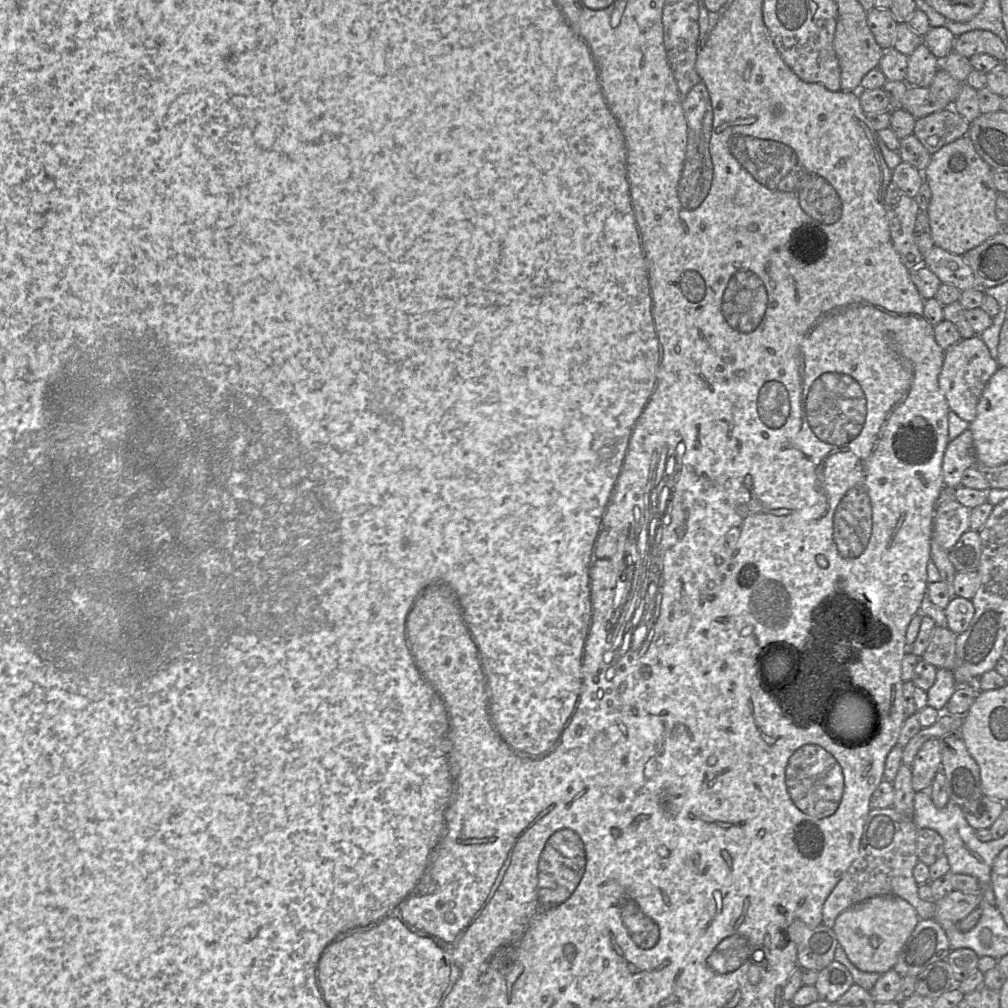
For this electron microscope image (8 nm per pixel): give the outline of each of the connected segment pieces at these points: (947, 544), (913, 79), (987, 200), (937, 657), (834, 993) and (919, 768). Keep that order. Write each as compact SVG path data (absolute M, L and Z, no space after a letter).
M952 499L935 508L932 539L949 551L961 535L970 529L970 508Z
M920 43L908 56L905 82L910 87L929 87L941 68L941 61Z
M967 135L932 154L928 166L922 173L931 190L927 214L935 246L949 253L963 255L1003 230L996 217L998 191L993 182L993 169L976 152Z
M936 625L921 658L937 669L944 668L953 672L957 664L956 638L957 635L948 627Z
M833 960L818 972L816 987L819 999L835 1003L853 985L849 970L840 962Z
M931 738L923 743L911 764L911 783L915 792L929 790L941 767L941 740Z

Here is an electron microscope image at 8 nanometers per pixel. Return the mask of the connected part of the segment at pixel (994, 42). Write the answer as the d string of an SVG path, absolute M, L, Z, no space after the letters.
M972 30L956 36L953 51L967 58L977 54L988 54L1003 63L1006 61L1006 46L988 30Z

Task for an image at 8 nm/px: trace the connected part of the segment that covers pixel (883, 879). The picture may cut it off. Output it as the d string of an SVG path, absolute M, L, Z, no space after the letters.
M893 806L871 809L863 828L857 858L852 862L840 881L826 898L822 907L822 924L832 928L837 916L849 907L880 895L895 895L909 902L920 919L934 919L936 902L925 901L918 895L918 885L913 877L913 869L918 862L916 855L917 826L912 818L901 814Z

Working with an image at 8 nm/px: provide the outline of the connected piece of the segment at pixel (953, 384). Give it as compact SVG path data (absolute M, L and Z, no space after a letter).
M974 335L971 338L962 338L946 349L943 365L938 376L938 385L948 402L950 410L961 419L971 423L977 415L977 404L986 384L998 367L997 360L991 357L988 347L980 336Z

